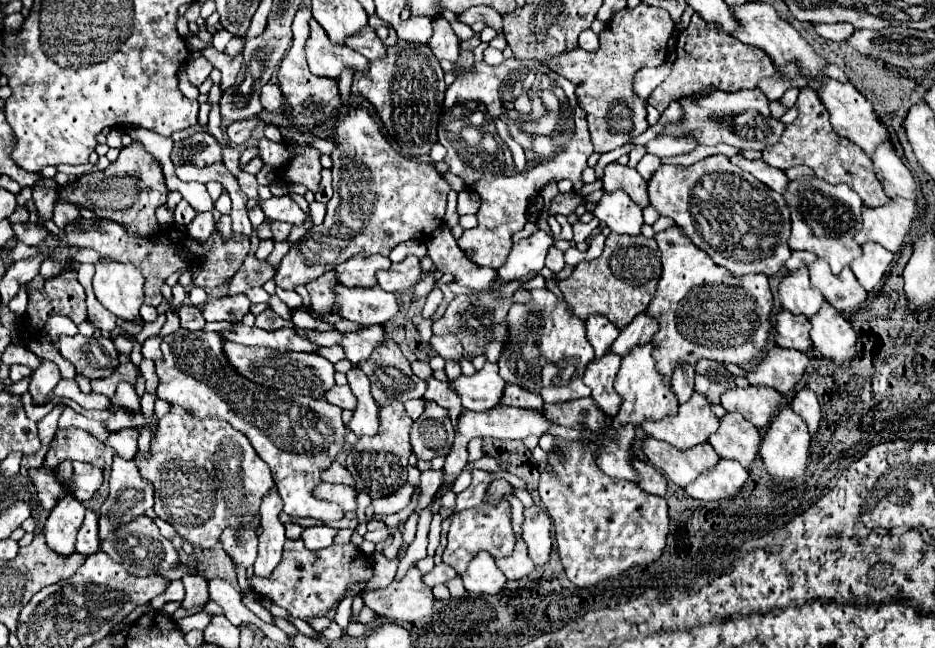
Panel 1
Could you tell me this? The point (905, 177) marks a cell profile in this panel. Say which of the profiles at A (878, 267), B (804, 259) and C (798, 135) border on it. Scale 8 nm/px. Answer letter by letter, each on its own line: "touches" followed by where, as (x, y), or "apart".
A: apart
B: apart
C: touches (879, 179)

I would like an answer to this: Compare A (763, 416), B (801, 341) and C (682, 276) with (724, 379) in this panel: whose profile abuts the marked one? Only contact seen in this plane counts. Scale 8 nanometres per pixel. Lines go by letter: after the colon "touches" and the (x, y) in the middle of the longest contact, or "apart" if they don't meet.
A: touches (726, 391)
B: apart
C: touches (708, 359)

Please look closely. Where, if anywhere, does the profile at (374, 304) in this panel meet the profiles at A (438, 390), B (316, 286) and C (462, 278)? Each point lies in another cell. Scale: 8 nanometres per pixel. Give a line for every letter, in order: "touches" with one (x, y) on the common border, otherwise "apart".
A: apart
B: touches (338, 297)
C: apart

